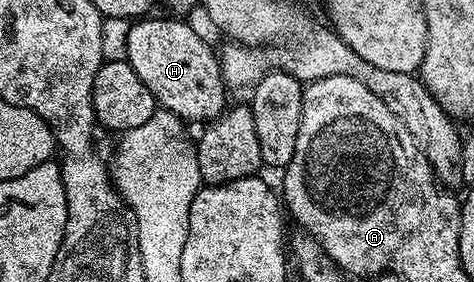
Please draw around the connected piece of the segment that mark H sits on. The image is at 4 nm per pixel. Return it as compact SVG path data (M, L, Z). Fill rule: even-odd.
M143 17L127 28L126 61L153 93L156 104L172 111L179 119L202 124L218 117L225 110L228 92L216 52L182 18Z

